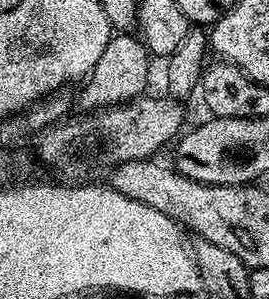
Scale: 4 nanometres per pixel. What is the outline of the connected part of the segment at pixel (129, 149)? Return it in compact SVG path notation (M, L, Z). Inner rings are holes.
M144 94L138 100L130 100L127 104L114 104L111 108L101 108L90 114L80 115L80 120L68 119L66 122L60 122L46 129L37 140L39 156L43 159L44 166L52 168L59 175L56 177L64 181L83 182L86 181L83 180L86 176L91 176L102 168L113 170L125 162L152 159L158 148L165 147L167 143L170 145L184 131L185 125L183 125L184 105L180 101L163 94L151 95Z

